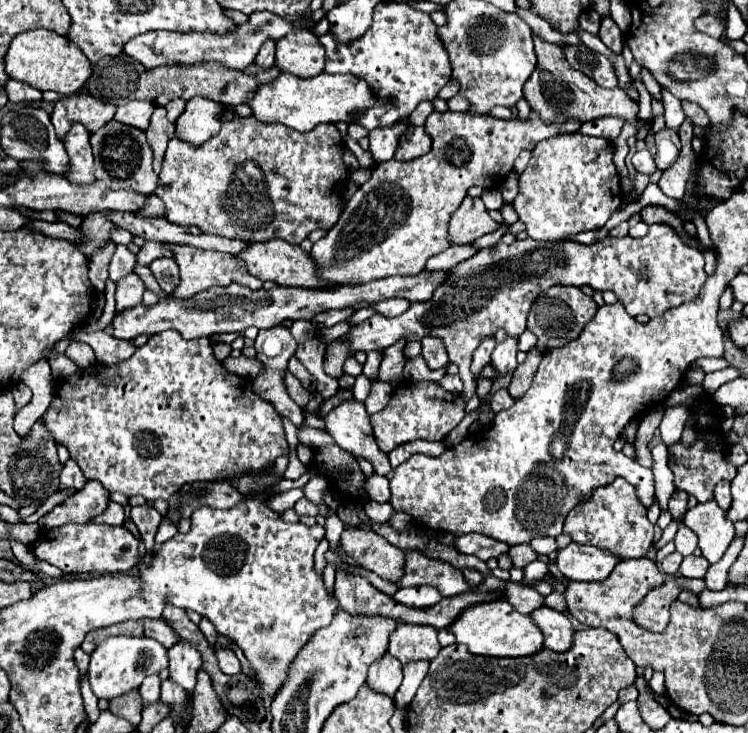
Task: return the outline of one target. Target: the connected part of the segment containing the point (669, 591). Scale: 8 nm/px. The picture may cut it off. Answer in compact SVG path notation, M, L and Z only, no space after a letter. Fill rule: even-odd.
M670 577L660 587L652 589L633 612L636 624L643 628L661 633L668 627L670 619L670 603L676 601L682 587L690 587L696 595L704 591L704 579L684 579L684 577Z

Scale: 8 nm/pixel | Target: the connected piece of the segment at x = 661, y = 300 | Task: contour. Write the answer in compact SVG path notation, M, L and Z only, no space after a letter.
M664 223L650 225L648 233L640 239L604 237L592 245L534 241L528 237L512 245L496 243L494 247L478 251L468 261L450 269L448 281L434 291L430 301L412 303L406 313L392 319L374 313L364 323L350 327L340 341L348 343L348 353L354 355L356 351L384 351L398 339L420 341L422 337L438 337L446 343L450 361L460 367L458 375L464 383L460 397L462 401L470 401L477 388L470 365L480 339L494 335L498 329L506 329L512 337L522 335L526 331L530 305L542 289L552 285L590 285L596 291L614 291L632 317L640 313L658 317L672 307L696 299L704 283L704 255L680 243L680 237Z

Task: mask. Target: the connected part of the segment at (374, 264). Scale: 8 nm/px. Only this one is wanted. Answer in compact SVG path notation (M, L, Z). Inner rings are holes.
M434 111L424 125L426 133L432 137L430 153L406 163L390 159L374 165L372 177L364 185L360 185L358 191L350 197L338 223L328 231L326 237L314 243L312 255L318 263L320 277L330 283L350 285L350 283L370 283L380 277L392 277L392 275L416 275L424 271L428 257L448 249L450 245L448 221L452 213L460 207L462 199L466 197L472 185L480 185L484 189L496 187L496 183L500 183L512 171L512 163L522 149L532 151L538 141L564 133L574 133L580 129L580 125L582 121L568 121L566 125L546 125L534 111L530 111L530 117L526 121L518 117L496 119L490 115Z

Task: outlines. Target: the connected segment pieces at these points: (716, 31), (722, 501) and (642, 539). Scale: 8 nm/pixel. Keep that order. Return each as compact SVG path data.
M702 15L696 19L696 29L706 33L706 35L714 35L716 39L720 39L724 35L724 23L720 17L716 15Z
M720 481L720 483L716 485L716 489L714 489L714 499L716 499L716 503L720 505L720 509L724 509L724 511L730 509L732 497L730 497L730 483L728 483L728 481Z
M618 477L614 483L596 489L590 501L576 505L568 513L564 533L570 533L576 543L608 549L612 553L618 553L622 559L636 559L648 553L652 545L654 525L646 519L646 507L638 501L636 489Z

